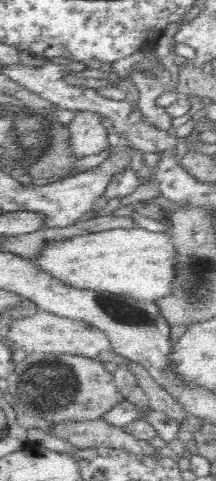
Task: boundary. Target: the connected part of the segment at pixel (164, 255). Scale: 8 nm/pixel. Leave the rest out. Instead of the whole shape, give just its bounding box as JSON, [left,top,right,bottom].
[34,228,178,302]

